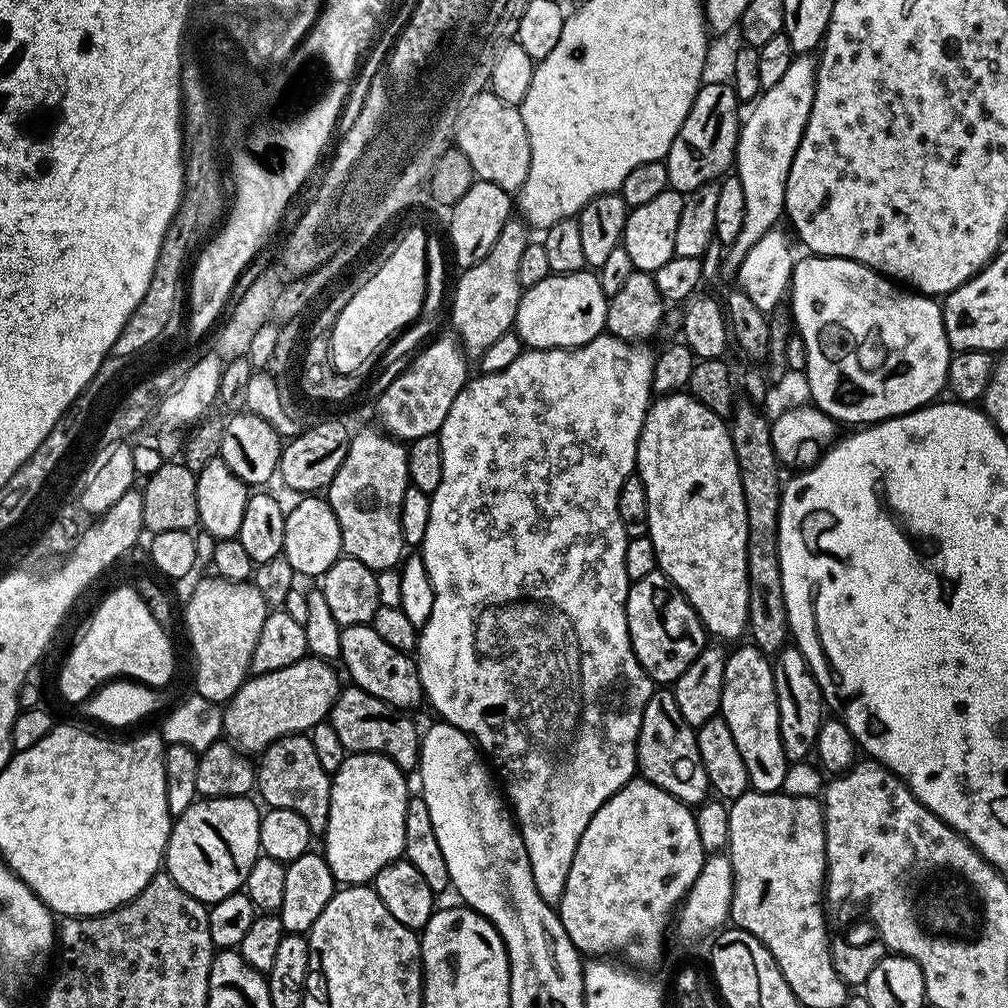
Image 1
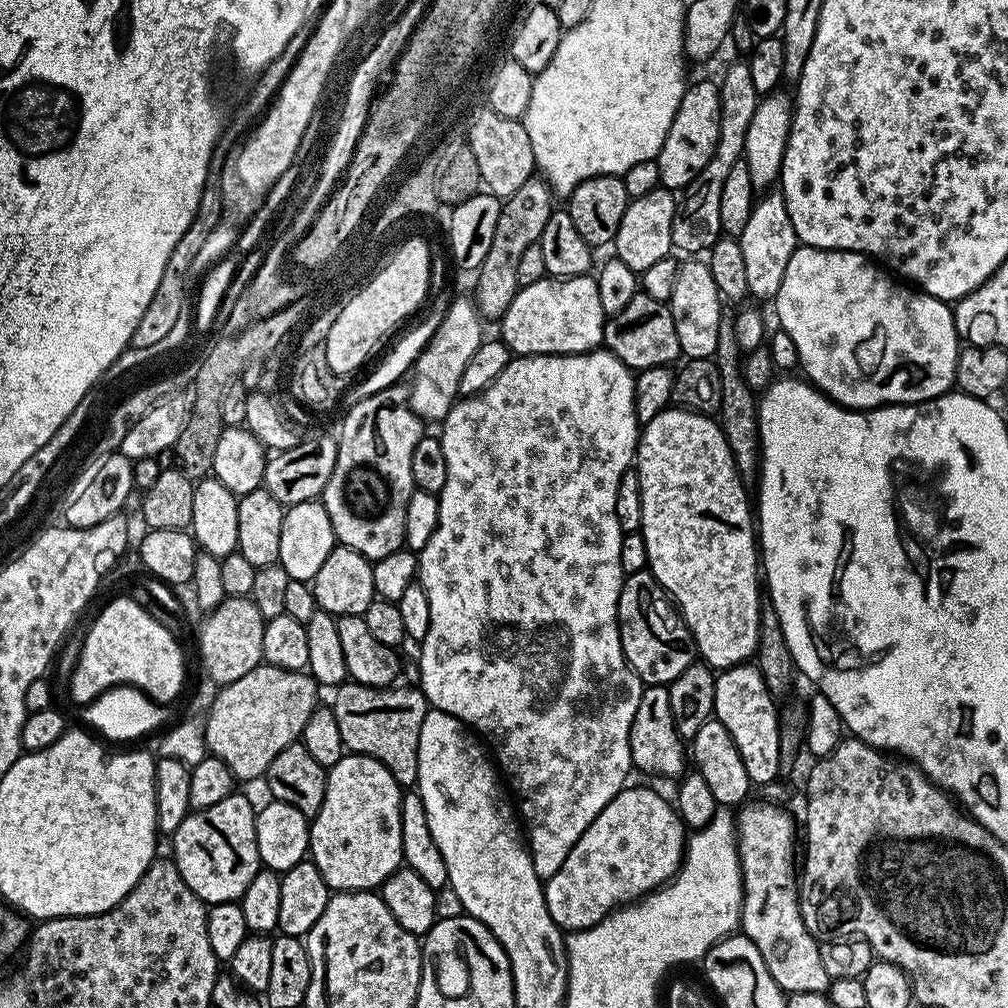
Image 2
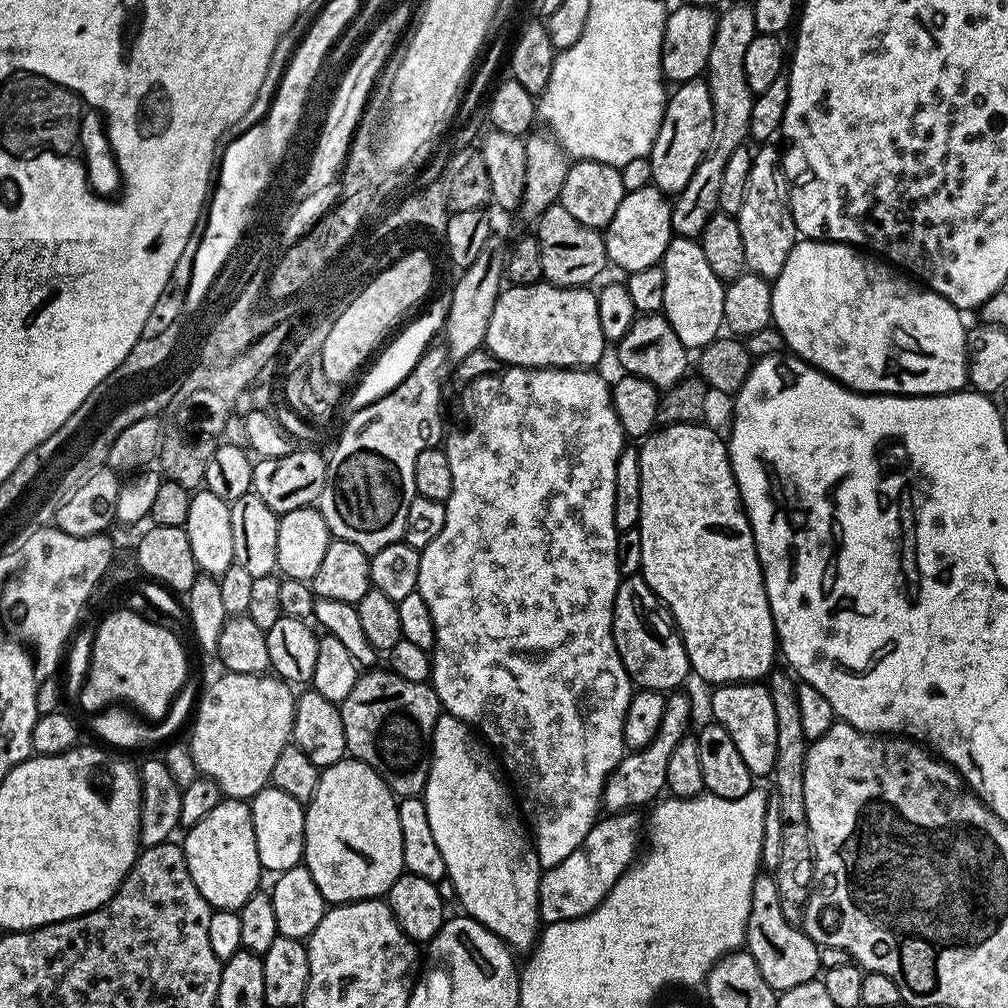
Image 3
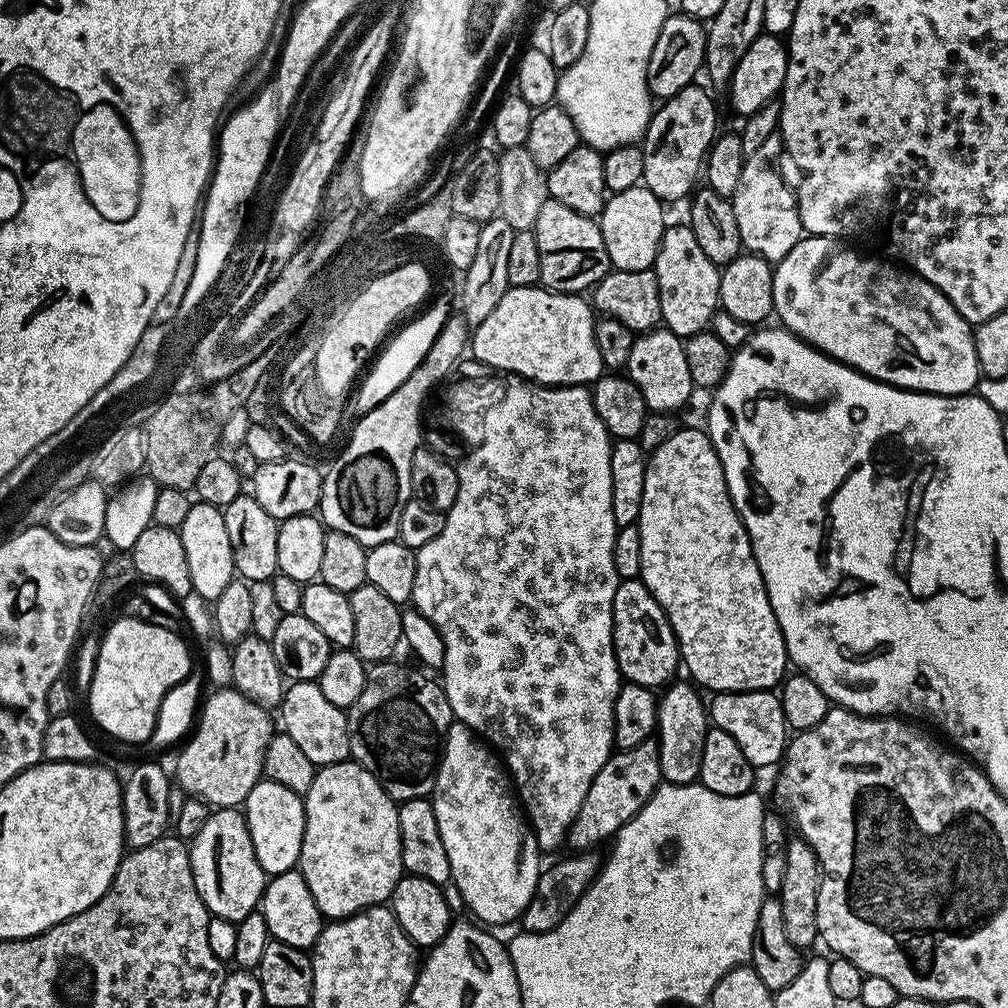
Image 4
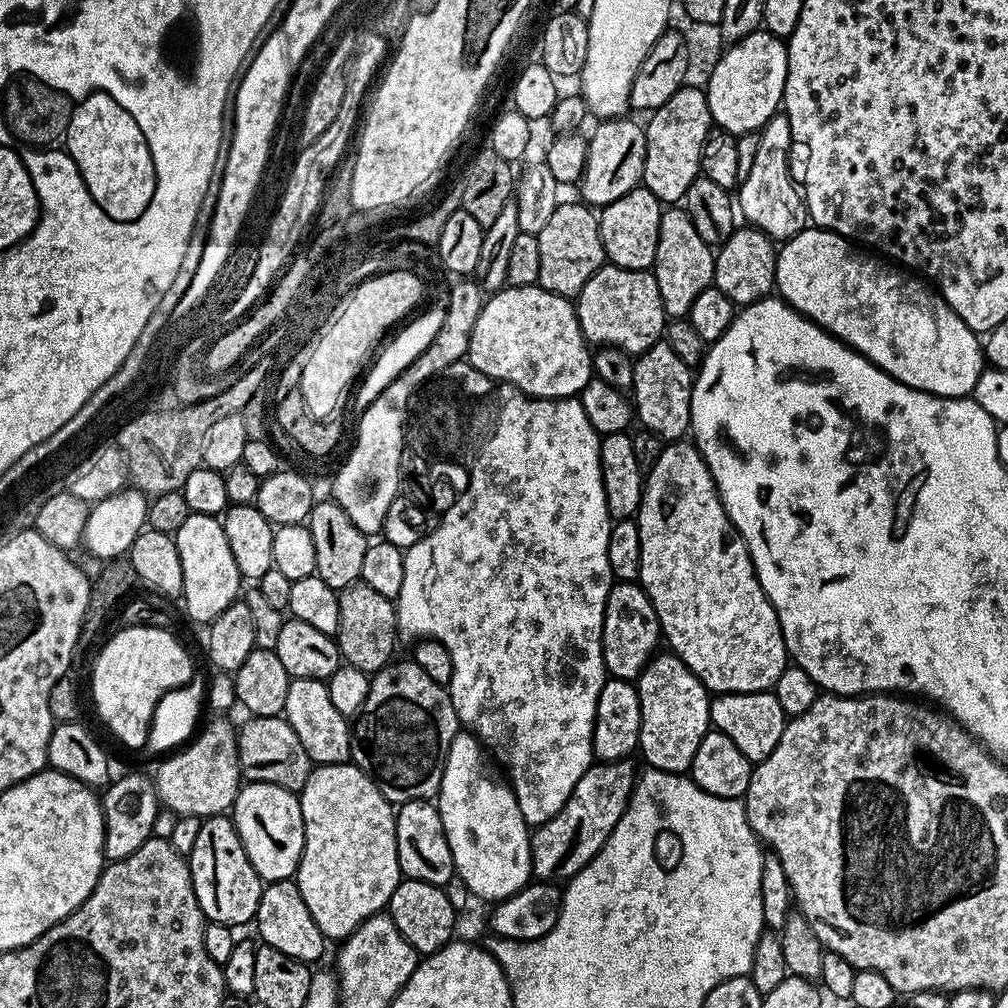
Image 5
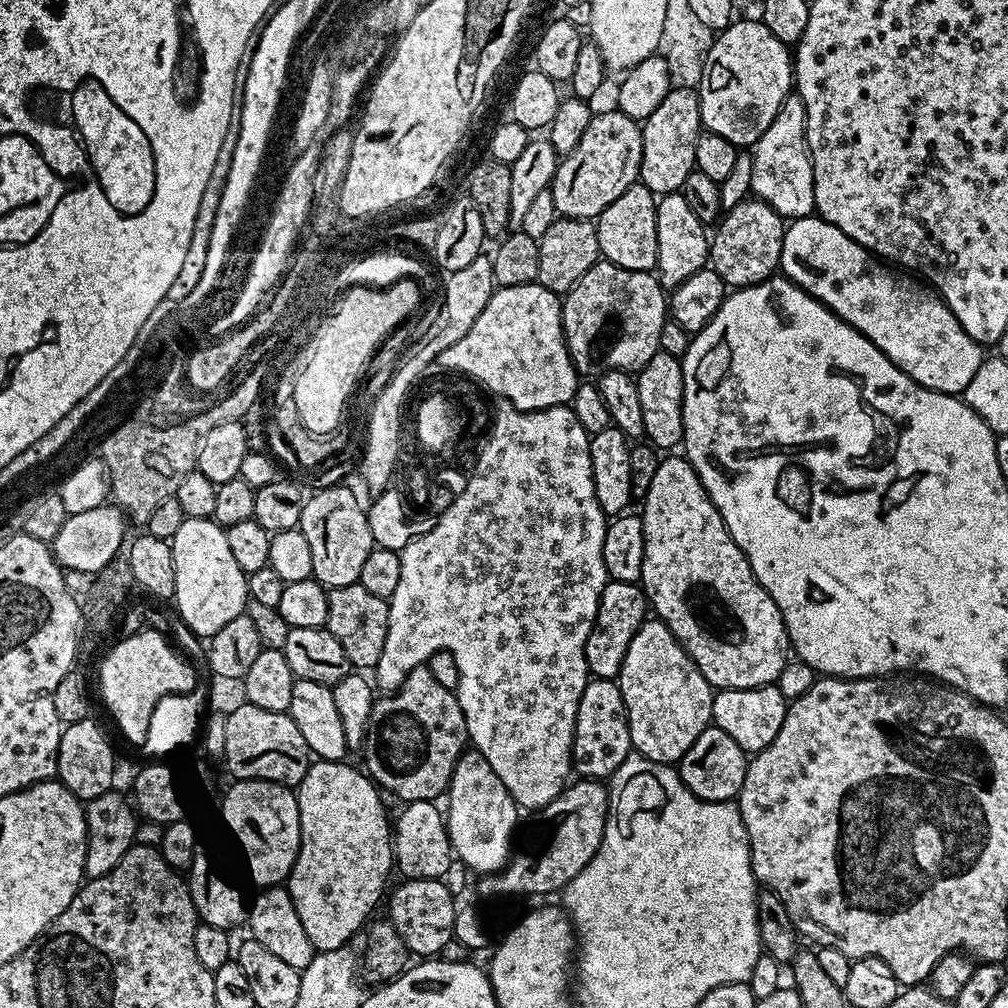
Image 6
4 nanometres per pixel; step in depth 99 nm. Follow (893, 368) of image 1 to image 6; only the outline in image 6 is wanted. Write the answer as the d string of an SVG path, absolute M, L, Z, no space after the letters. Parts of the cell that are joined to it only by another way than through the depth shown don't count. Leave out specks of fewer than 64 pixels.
M819 214L793 220L784 229L779 264L779 271L783 275L810 293L815 300L821 300L835 316L854 326L854 330L870 338L870 342L874 342L874 346L878 346L878 350L882 350L882 354L886 354L886 358L890 358L894 366L901 368L910 379L918 382L923 388L929 388L931 392L963 393L964 388L970 386L970 378L978 374L978 366L982 359L981 345L977 344L974 338L970 338L966 330L962 330L958 318L954 318L947 304L931 287L925 286L911 275L901 274L883 263L880 265L875 262L880 263L874 259L873 253L846 234L842 234L838 226L826 222Z

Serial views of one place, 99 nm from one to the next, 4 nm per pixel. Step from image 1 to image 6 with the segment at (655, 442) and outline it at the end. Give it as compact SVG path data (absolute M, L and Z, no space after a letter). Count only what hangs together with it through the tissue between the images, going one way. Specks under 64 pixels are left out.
M680 454L665 455L642 504L644 557L639 583L651 611L678 638L713 689L775 685L790 659L784 619L732 540L692 463Z

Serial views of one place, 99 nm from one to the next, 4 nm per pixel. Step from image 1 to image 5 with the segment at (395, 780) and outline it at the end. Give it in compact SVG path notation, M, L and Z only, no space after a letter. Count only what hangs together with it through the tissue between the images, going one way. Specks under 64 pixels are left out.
M354 763L346 764L321 764L313 767L308 776L306 786L298 793L300 809L302 810L302 822L304 823L304 849L300 855L300 864L296 868L295 881L298 890L302 894L302 902L306 902L306 910L310 910L310 918L318 922L318 930L329 941L342 942L352 933L363 920L371 916L383 913L388 906L388 899L394 894L394 890L400 884L402 873L398 866L398 846L396 845L396 814L392 801L388 800L378 790L376 783L362 769Z

